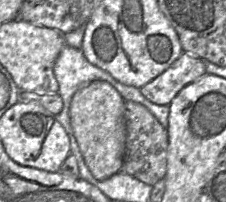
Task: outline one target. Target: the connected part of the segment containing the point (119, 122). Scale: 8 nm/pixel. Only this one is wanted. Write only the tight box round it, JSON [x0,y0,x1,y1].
[70,81,126,181]

